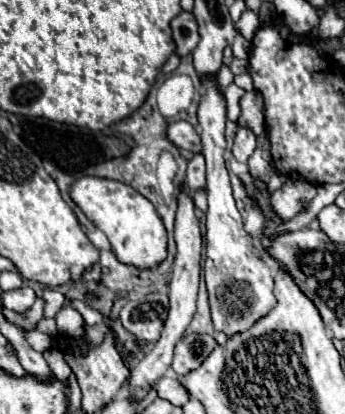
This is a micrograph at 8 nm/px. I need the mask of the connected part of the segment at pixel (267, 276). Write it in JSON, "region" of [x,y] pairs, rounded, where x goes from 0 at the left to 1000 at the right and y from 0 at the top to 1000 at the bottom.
{"region":[[[629,179],[583,184],[583,242],[571,266],[571,290],[583,309],[583,353],[600,396],[600,623],[594,623],[594,681],[606,705],[612,763],[623,797],[646,797],[658,812],[716,797],[762,758],[797,739],[791,720],[791,662],[786,647],[757,628],[757,609],[739,585],[716,570],[704,551],[699,517],[681,498],[664,420],[652,406],[652,295],[658,295],[658,246],[652,227],[635,217]]]}

